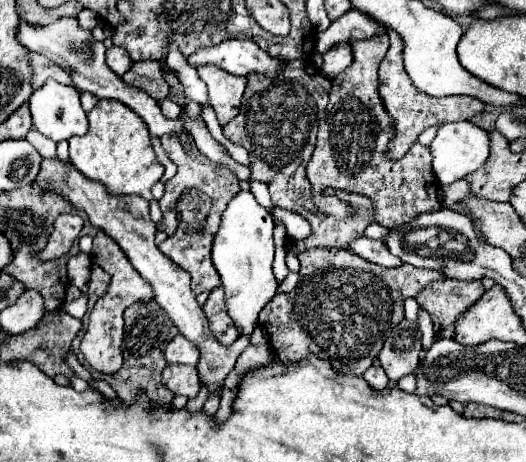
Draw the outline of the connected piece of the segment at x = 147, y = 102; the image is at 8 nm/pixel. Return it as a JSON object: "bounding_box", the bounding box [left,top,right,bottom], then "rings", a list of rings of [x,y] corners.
{"bounding_box":[18,18,194,150],"rings":[[[60,18],[58,22],[54,24],[48,24],[48,26],[32,26],[32,24],[26,24],[26,22],[20,22],[18,26],[18,40],[32,52],[38,52],[46,58],[50,58],[52,62],[56,62],[58,66],[62,68],[68,68],[72,70],[72,80],[74,84],[82,90],[82,92],[90,92],[94,94],[96,98],[108,98],[108,100],[118,100],[122,104],[126,104],[128,108],[132,108],[148,126],[150,134],[160,138],[164,134],[174,134],[180,138],[180,142],[184,144],[186,150],[192,148],[194,140],[186,128],[186,124],[176,118],[176,120],[170,120],[162,114],[160,110],[160,104],[146,94],[146,92],[140,92],[140,88],[132,88],[128,84],[122,82],[122,78],[118,78],[104,62],[104,44],[102,42],[94,42],[92,40],[92,34],[88,30],[82,30],[78,26],[78,20],[74,18]]]}

